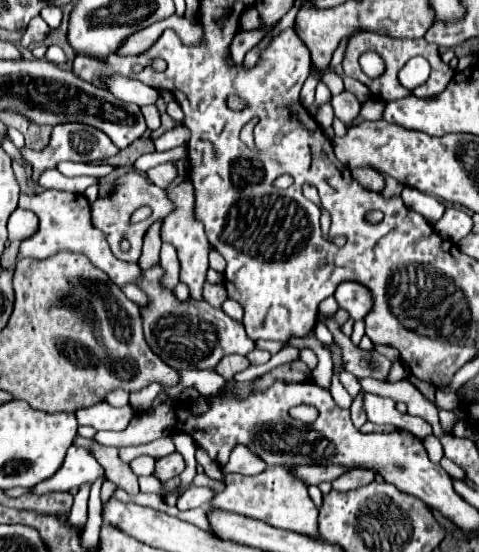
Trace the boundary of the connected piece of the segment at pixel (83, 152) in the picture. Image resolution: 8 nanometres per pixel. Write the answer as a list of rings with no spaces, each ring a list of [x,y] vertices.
[[[61,123],[53,127],[51,139],[41,151],[23,149],[23,159],[31,165],[31,179],[33,183],[37,183],[41,173],[47,169],[57,169],[59,161],[103,161],[115,155],[117,151],[119,149],[109,141],[109,137],[103,131],[97,131],[95,127],[89,127],[83,123]]]

